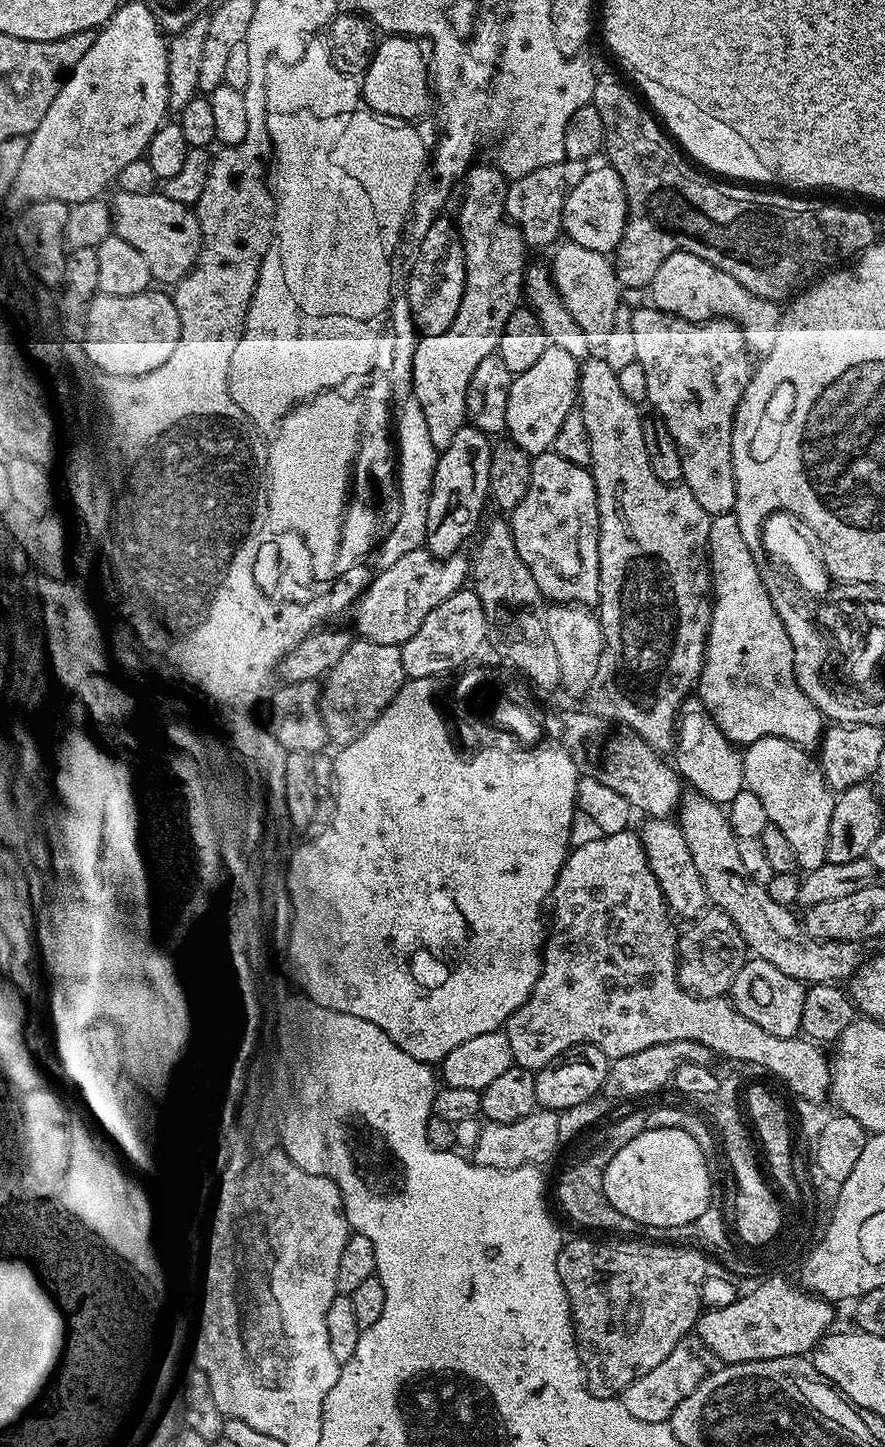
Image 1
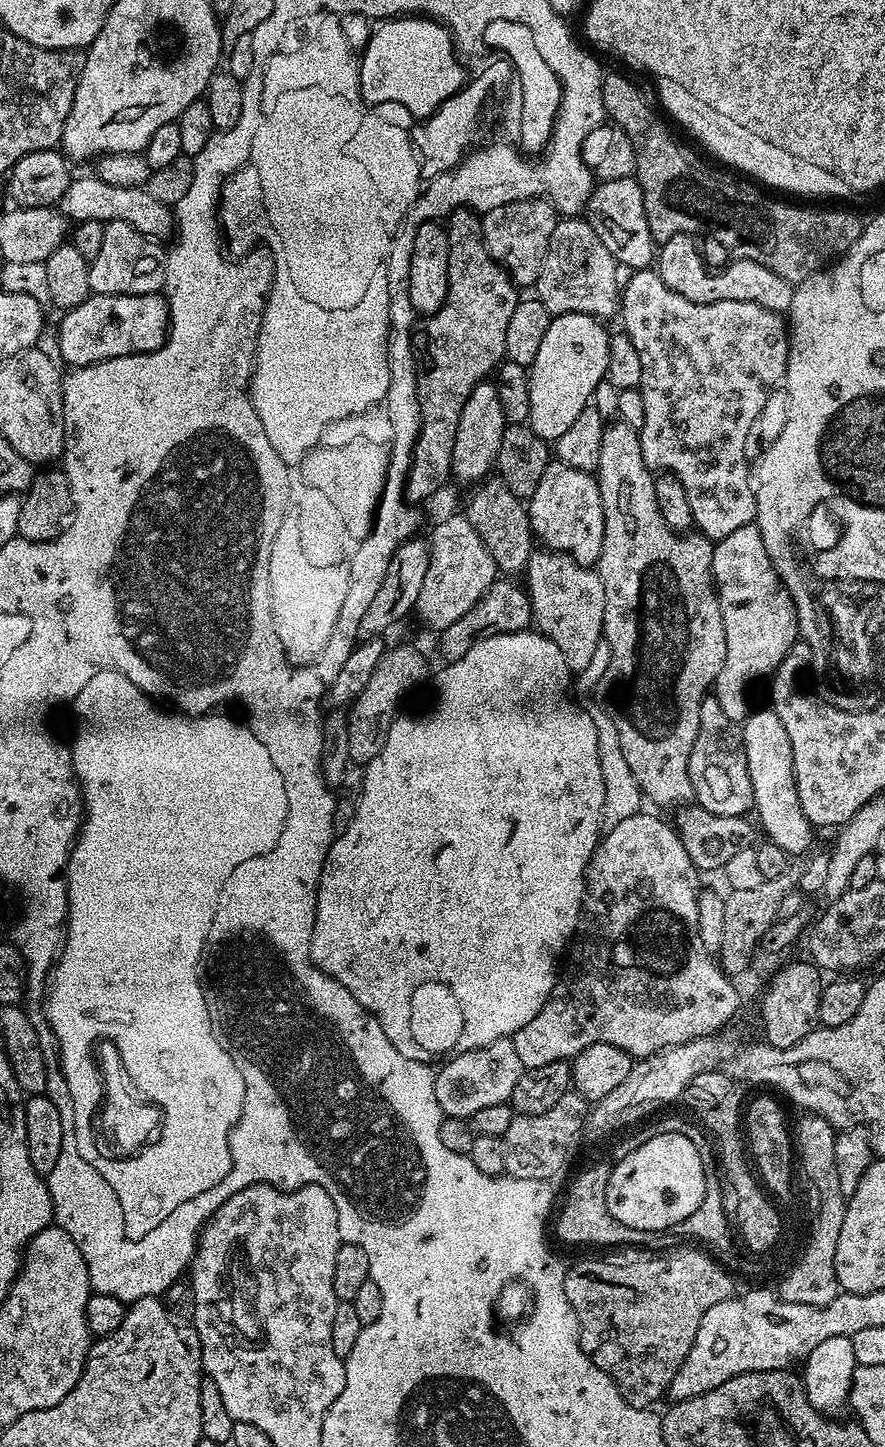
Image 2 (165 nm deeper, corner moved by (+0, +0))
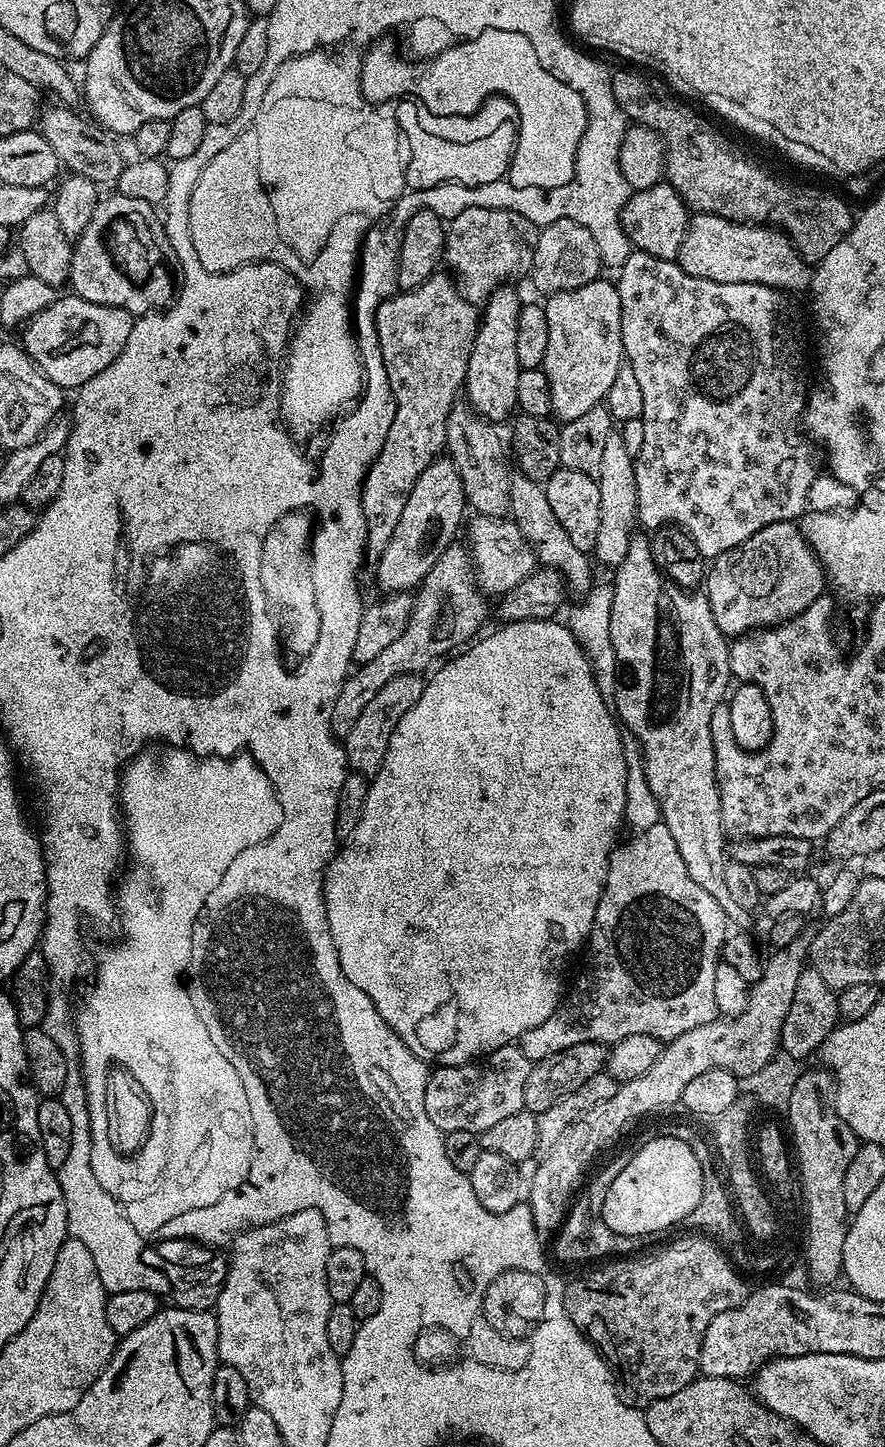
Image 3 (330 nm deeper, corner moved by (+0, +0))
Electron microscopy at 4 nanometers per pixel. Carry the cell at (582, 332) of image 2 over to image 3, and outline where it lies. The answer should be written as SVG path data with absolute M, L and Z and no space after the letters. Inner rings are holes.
M604 279L586 282L586 286L578 286L574 290L553 292L544 304L550 335L542 367L546 374L546 382L550 384L552 416L560 422L573 420L586 414L586 410L601 407L604 404L604 395L610 390L610 385L618 375L618 366L625 363L622 346L622 310L618 290L613 281Z

